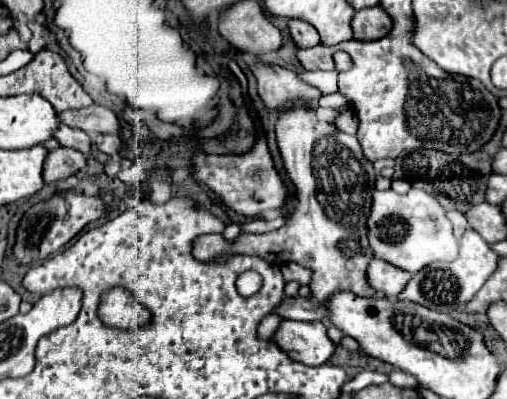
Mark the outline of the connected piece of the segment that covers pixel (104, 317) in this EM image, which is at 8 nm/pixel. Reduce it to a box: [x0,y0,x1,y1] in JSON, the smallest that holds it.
[98,287,152,329]

